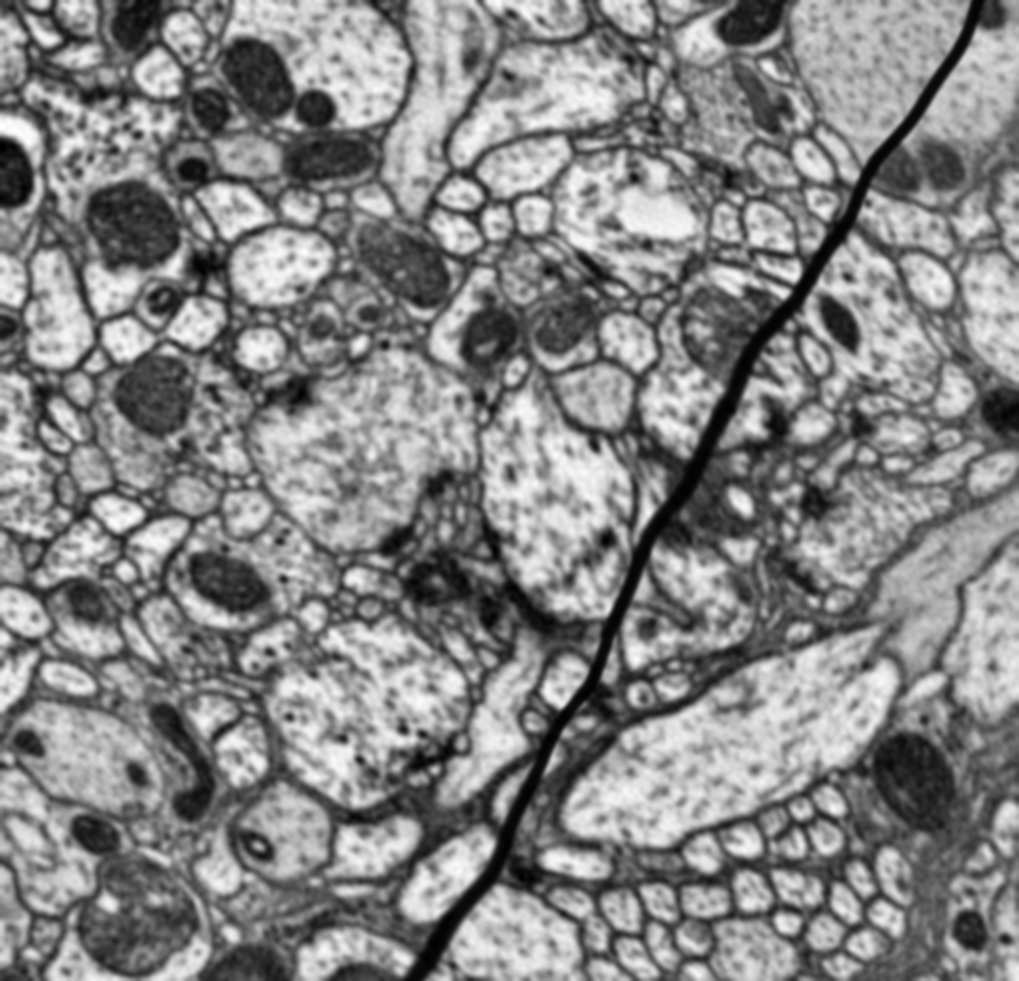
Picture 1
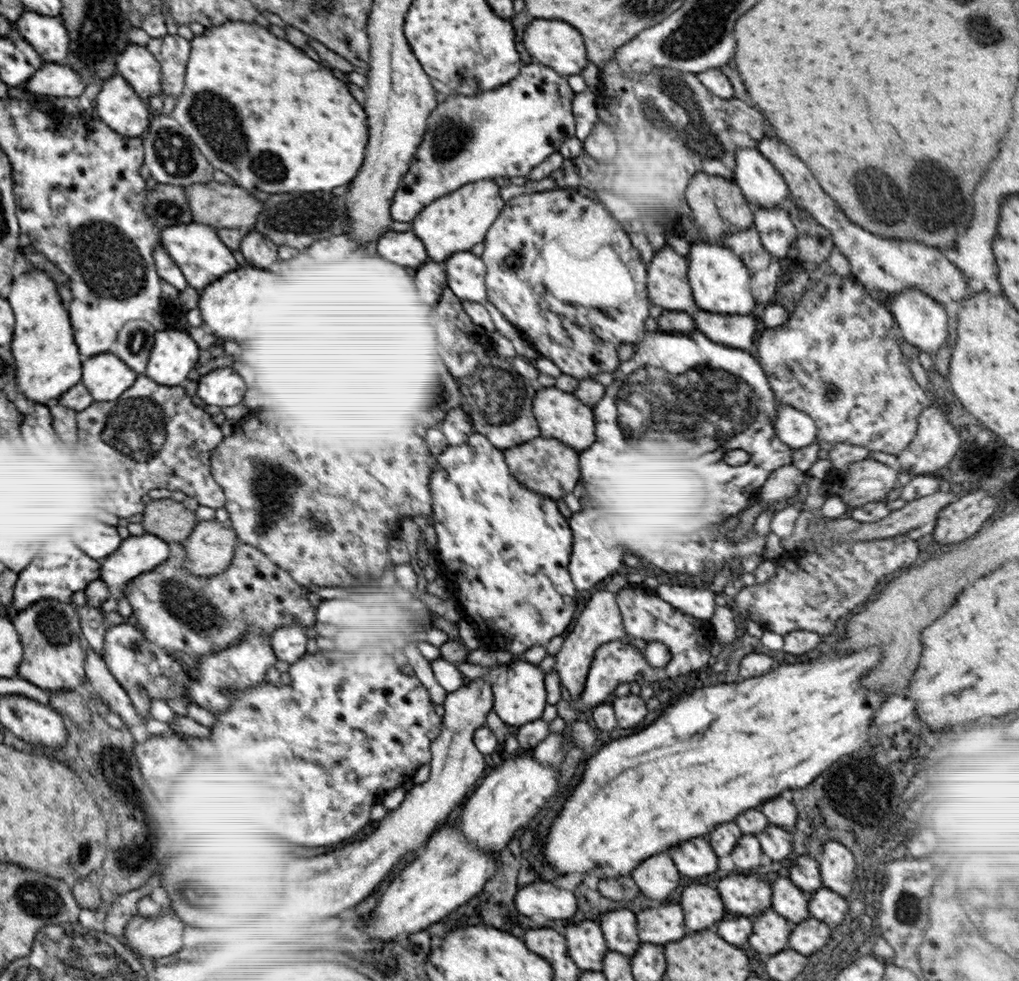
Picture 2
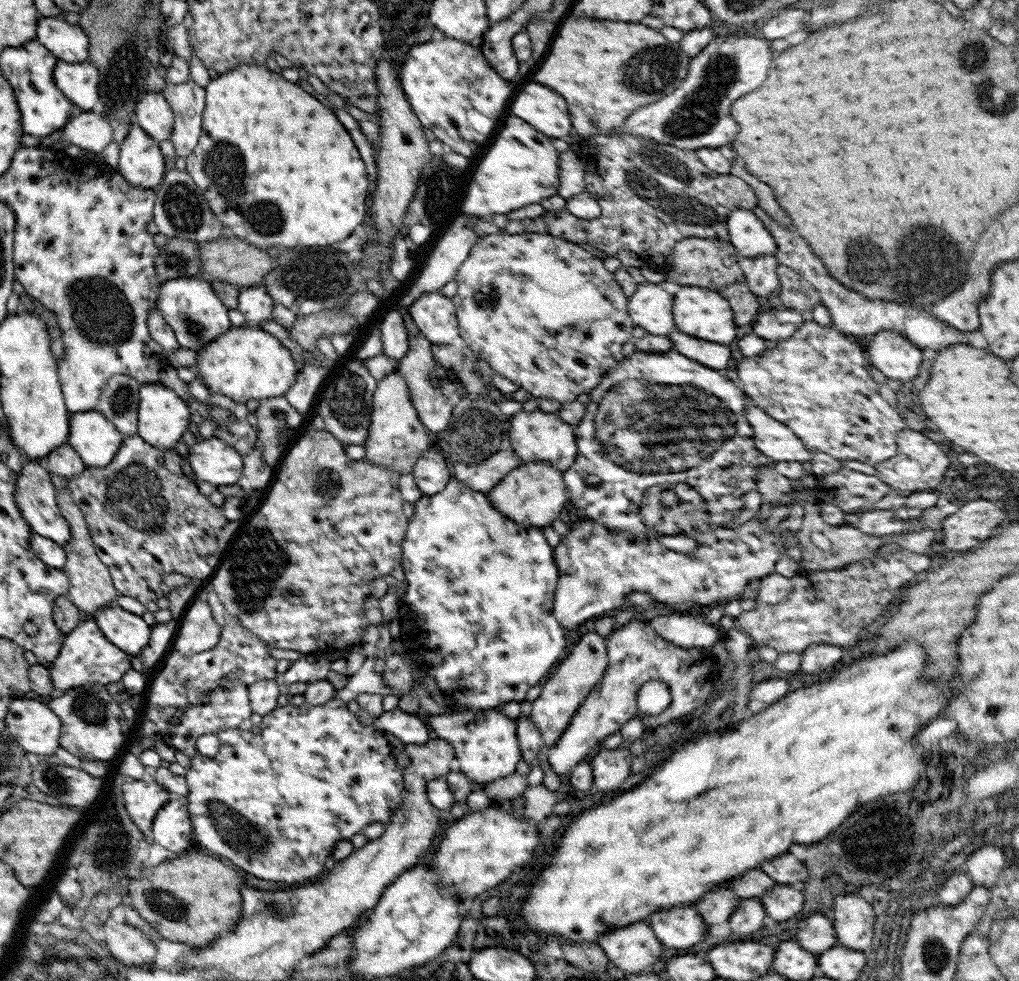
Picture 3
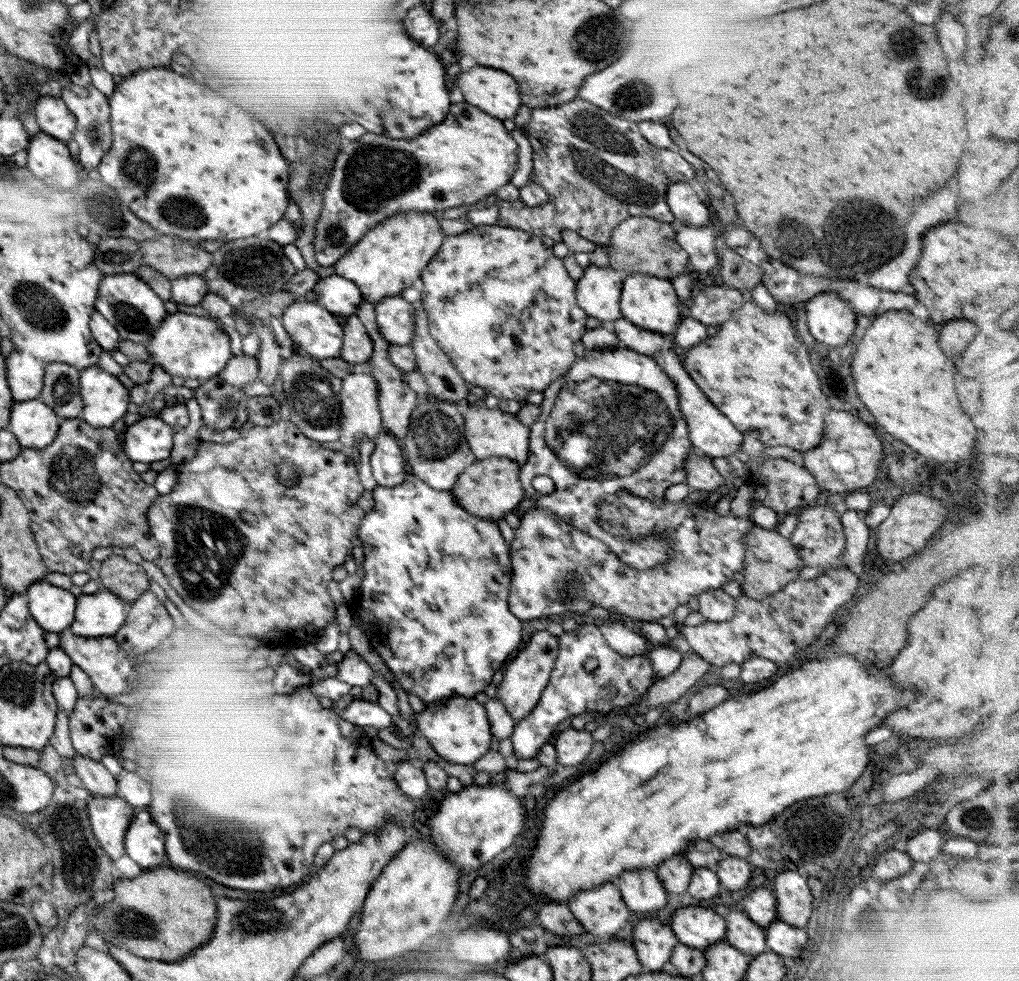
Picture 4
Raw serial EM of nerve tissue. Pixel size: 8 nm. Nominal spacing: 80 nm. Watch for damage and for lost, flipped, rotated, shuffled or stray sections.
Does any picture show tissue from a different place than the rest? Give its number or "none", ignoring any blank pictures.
none

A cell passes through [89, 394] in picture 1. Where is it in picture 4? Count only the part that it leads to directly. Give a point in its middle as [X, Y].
[16, 546]

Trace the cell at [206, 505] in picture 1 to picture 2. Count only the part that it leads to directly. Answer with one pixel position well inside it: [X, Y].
[165, 518]

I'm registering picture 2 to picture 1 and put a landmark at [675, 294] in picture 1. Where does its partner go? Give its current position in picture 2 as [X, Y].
[614, 377]

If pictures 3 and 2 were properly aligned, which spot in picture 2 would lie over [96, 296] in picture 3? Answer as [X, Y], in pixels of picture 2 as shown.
[102, 244]

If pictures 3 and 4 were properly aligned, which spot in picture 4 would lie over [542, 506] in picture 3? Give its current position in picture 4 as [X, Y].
[496, 506]

